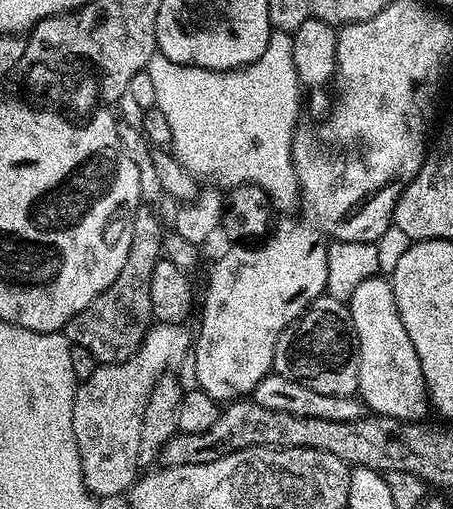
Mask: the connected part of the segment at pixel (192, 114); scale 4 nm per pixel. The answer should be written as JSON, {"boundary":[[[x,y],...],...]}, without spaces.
{"boundary":[[[273,30],[267,40],[267,48],[263,48],[263,56],[259,56],[259,60],[255,60],[246,66],[240,66],[238,70],[204,70],[198,66],[188,66],[187,64],[175,64],[175,60],[167,60],[161,53],[154,54],[147,71],[151,76],[152,86],[155,88],[155,109],[163,112],[163,117],[168,121],[171,128],[171,140],[173,148],[171,153],[177,157],[179,164],[183,164],[183,168],[187,168],[187,172],[198,180],[210,178],[212,185],[217,188],[232,188],[242,186],[250,182],[259,188],[263,188],[263,192],[267,192],[269,199],[273,201],[274,211],[289,212],[289,210],[298,205],[301,188],[297,185],[297,177],[295,176],[295,168],[293,167],[293,131],[299,125],[297,117],[301,114],[301,102],[303,106],[303,96],[301,100],[301,92],[303,85],[299,75],[296,72],[294,57],[293,35],[283,32],[282,30]]]}

